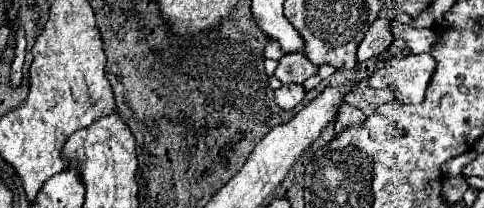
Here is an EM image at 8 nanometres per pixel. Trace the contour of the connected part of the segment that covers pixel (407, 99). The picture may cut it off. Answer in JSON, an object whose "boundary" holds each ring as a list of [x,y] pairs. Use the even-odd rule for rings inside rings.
{"boundary":[[[410,55],[406,59],[390,59],[378,67],[366,81],[370,87],[390,87],[402,103],[422,103],[424,91],[434,73],[432,55]]]}

